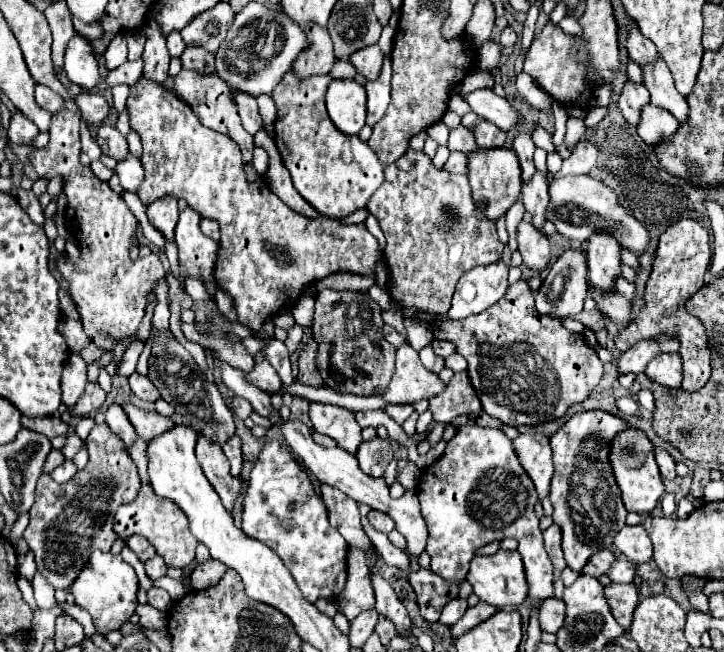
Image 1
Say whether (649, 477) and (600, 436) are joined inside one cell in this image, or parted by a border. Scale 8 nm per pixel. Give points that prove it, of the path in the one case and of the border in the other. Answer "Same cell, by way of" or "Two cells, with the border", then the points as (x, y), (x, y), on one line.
Two cells, with the border (629, 512), (623, 504), (620, 488), (614, 479), (613, 469), (609, 462), (609, 454), (611, 451), (610, 441), (618, 433), (625, 432), (630, 424)

